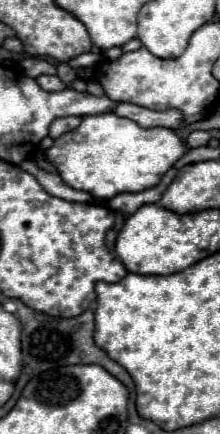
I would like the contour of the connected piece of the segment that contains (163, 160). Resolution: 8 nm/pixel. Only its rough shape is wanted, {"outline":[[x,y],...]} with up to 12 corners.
{"outline":[[84,116],[44,156],[110,200],[156,186],[190,146],[170,128]]}

